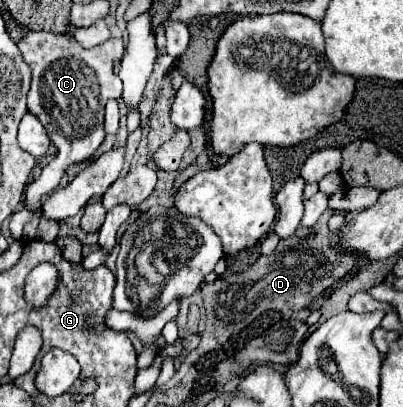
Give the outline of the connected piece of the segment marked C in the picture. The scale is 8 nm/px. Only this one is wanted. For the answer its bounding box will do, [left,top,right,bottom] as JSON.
[19,32,123,240]

